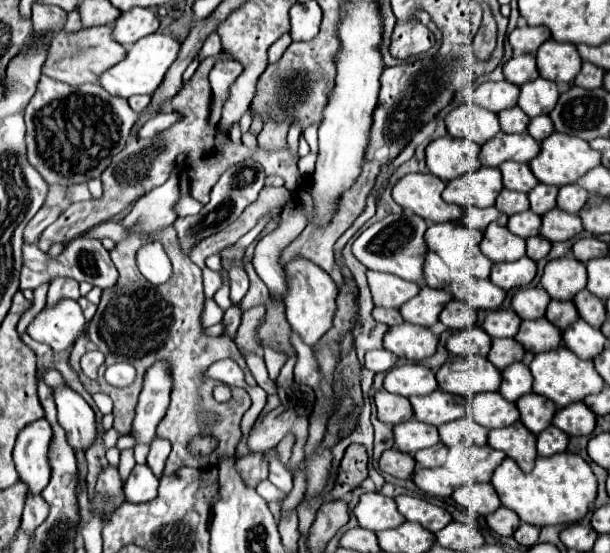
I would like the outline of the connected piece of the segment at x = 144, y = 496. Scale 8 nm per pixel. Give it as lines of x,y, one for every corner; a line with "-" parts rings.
136,464
134,470
130,472
126,484
124,484
124,492
126,492
126,500
140,504
140,502
148,502
156,498
158,492
158,478
154,476
154,472
150,470
148,464

